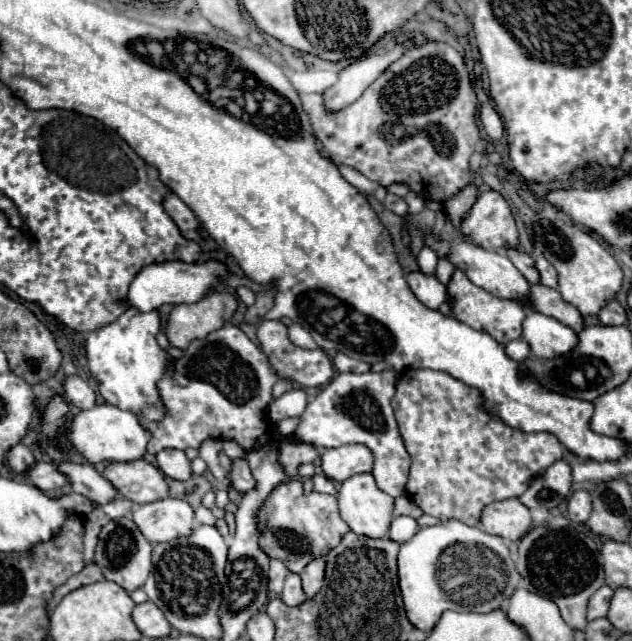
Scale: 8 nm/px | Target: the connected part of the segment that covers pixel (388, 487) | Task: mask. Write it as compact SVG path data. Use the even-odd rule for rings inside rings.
M386 369L382 373L338 373L328 385L324 385L314 401L308 403L298 425L296 439L314 443L316 447L340 447L350 443L366 445L374 455L374 481L390 497L404 495L404 485L410 469L410 455L404 449L402 437L396 427L390 399L396 387L396 371Z

